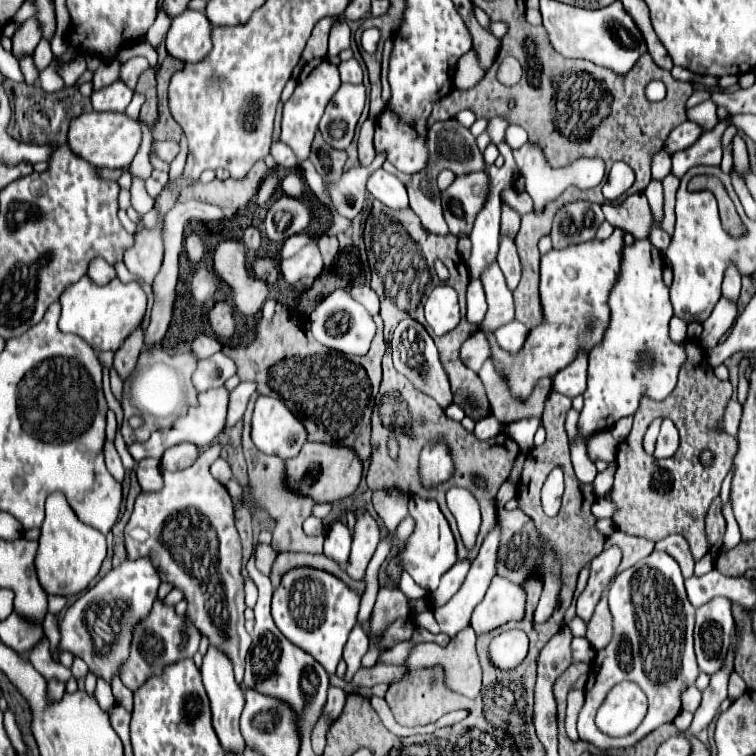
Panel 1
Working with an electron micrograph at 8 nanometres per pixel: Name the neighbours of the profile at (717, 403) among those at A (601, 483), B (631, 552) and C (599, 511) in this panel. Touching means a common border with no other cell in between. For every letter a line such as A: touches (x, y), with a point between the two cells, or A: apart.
A: touches (613, 477)
B: touches (633, 534)
C: touches (613, 506)

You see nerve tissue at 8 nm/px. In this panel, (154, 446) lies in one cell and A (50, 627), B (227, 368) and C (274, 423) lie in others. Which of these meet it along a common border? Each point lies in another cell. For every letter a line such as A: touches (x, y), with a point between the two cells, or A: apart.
A: apart
B: touches (211, 388)
C: apart

